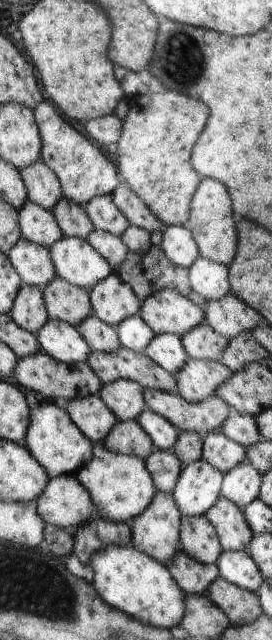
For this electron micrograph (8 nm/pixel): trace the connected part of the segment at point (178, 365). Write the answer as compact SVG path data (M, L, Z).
M174 333L154 335L143 353L173 375L177 375L189 359L181 338Z

